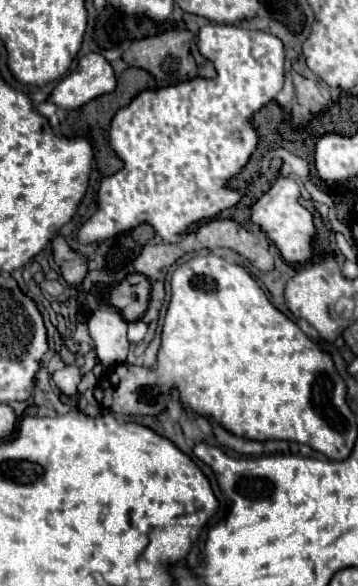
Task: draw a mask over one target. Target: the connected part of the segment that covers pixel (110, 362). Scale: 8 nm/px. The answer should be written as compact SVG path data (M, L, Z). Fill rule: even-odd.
M96 309L88 319L90 337L96 341L98 359L106 369L126 363L126 355L130 347L126 339L126 327L128 323L118 313L110 313L102 309Z

